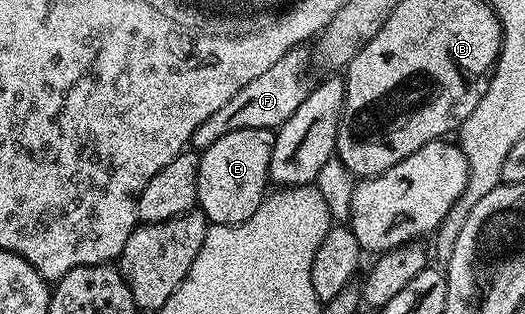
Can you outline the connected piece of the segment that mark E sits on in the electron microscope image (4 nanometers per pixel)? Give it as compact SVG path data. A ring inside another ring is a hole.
M225 130L222 135L222 138L215 139L205 151L200 151L197 160L197 206L205 213L205 217L209 219L212 225L238 226L239 223L247 221L251 216L255 216L255 212L261 207L261 203L266 197L267 189L265 190L265 186L270 185L269 165L271 164L271 152L273 151L275 134L272 130Z

